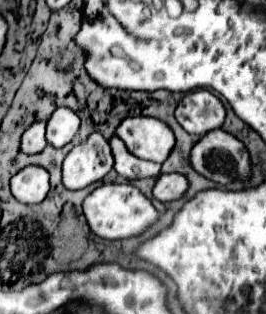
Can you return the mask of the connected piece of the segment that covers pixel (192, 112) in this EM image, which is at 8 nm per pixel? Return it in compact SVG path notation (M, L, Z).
M200 89L184 95L176 109L176 119L188 133L206 135L208 131L222 127L226 109L216 95Z

